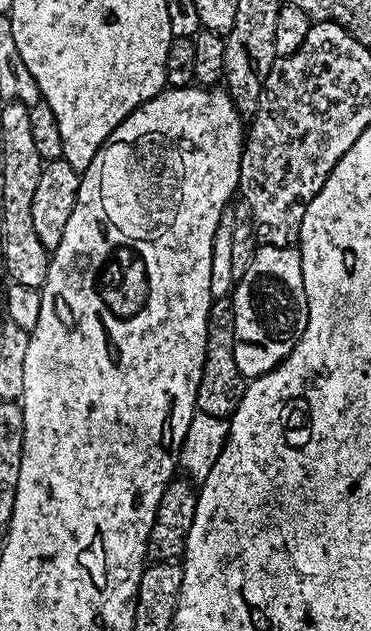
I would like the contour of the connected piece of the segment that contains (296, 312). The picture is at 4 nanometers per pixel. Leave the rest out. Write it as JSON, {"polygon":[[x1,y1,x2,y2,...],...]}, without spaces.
{"polygon":[[259,246,248,269,232,288,234,304,234,356,236,369,247,381,284,362,308,325,302,253,297,246]]}

